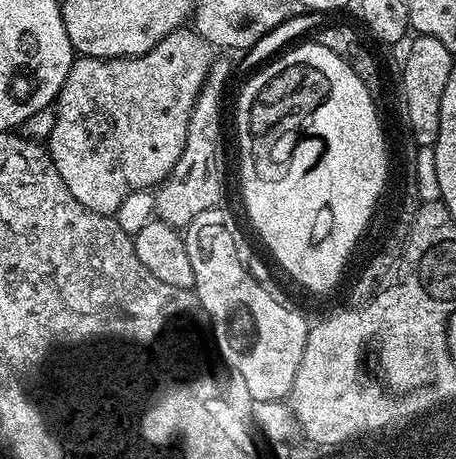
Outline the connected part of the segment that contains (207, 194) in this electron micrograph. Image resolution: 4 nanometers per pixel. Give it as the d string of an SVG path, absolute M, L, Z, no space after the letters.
M214 60L187 123L187 143L183 143L183 155L179 155L179 163L175 163L169 177L156 190L156 216L178 231L189 226L195 215L222 204L221 196L225 193L225 141L221 138L221 96L228 81L228 63Z

